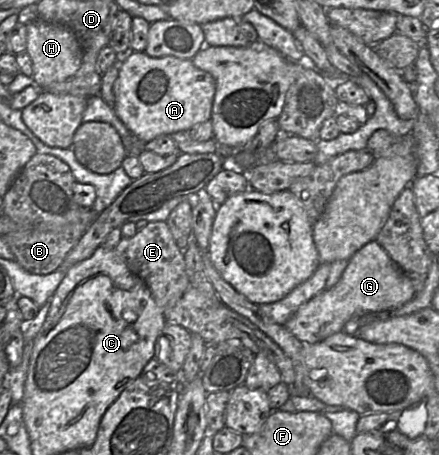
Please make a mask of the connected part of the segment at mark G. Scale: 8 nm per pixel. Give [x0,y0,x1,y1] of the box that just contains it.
[285,239,414,343]

